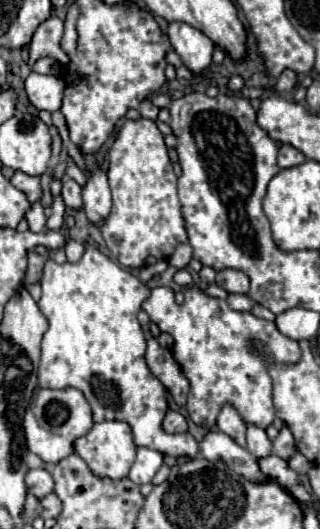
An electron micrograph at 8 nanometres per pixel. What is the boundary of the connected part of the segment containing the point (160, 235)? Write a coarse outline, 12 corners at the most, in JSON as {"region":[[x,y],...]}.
{"region":[[156,121],[110,149],[114,203],[100,229],[124,267],[188,237]]}

